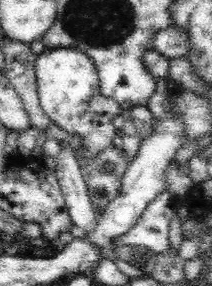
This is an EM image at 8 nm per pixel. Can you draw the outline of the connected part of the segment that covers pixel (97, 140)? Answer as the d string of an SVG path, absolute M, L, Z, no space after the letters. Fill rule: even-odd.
M71 48L45 49L36 55L33 72L41 108L52 123L83 137L82 147L86 157L101 153L107 145L117 140L116 128L111 120L124 111L113 98L103 97L103 93L99 92L97 70L87 54Z

